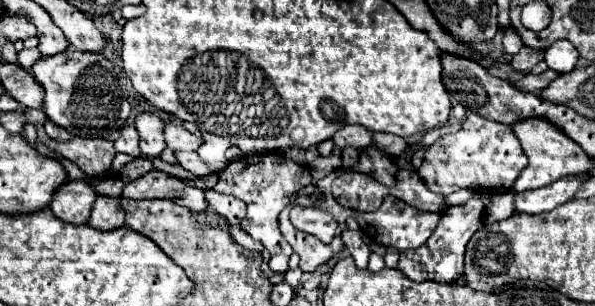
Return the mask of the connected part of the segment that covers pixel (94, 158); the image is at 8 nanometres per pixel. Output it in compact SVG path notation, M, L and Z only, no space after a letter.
M25 109L23 111L27 123L33 123L37 129L37 137L43 145L47 145L51 151L57 151L57 155L73 161L85 175L107 175L111 169L113 157L117 155L113 141L105 139L83 139L83 137L73 137L69 141L55 141L49 139L43 123L45 123L45 113L41 109Z

